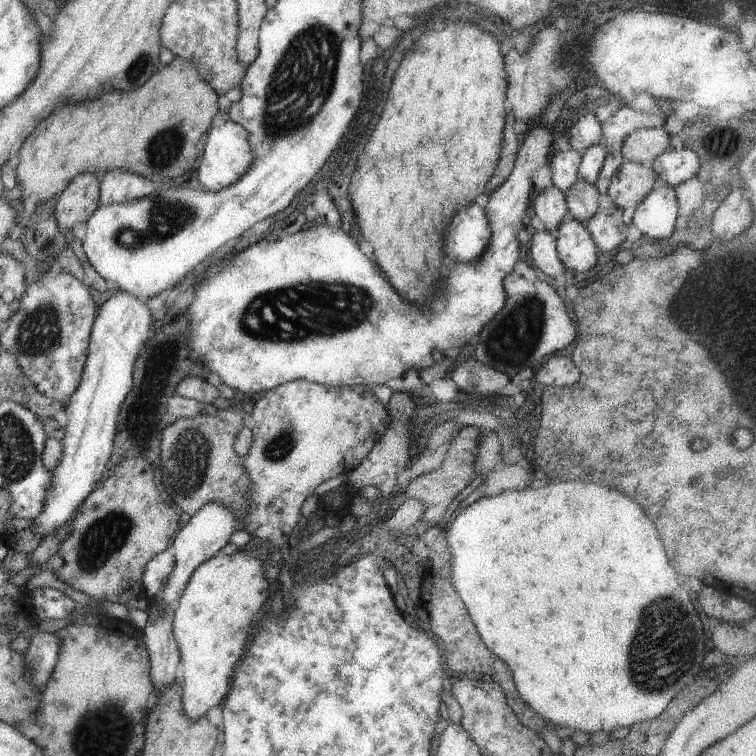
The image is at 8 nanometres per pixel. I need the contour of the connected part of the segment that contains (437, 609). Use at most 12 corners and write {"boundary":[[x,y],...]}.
{"boundary":[[445,531],[419,538],[428,553],[421,604],[448,672],[487,674],[518,722],[548,727],[519,696],[507,664],[480,640],[450,580]]}

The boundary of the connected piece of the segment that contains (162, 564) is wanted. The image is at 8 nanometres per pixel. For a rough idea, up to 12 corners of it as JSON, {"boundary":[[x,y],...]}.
{"boundary":[[173,550],[153,556],[141,570],[141,589],[151,600],[173,569]]}

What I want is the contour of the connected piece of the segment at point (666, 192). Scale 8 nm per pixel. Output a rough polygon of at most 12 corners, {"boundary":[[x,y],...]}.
{"boundary":[[661,180],[631,222],[652,240],[673,233],[675,191]]}

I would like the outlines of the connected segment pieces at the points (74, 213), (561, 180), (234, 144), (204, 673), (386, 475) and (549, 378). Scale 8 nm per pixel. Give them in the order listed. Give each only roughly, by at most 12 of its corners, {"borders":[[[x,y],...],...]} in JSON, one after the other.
{"borders":[[[77,174],[54,213],[57,230],[69,232],[98,205],[100,177]],[[552,150],[552,185],[561,192],[577,180],[580,154]],[[209,128],[195,178],[205,190],[239,180],[253,164],[247,132]],[[259,560],[195,568],[171,620],[181,713],[226,698],[268,596]],[[393,391],[389,426],[365,460],[346,473],[351,490],[385,500],[409,459],[415,403]],[[551,355],[534,369],[547,387],[573,384],[579,370],[567,356]]]}

